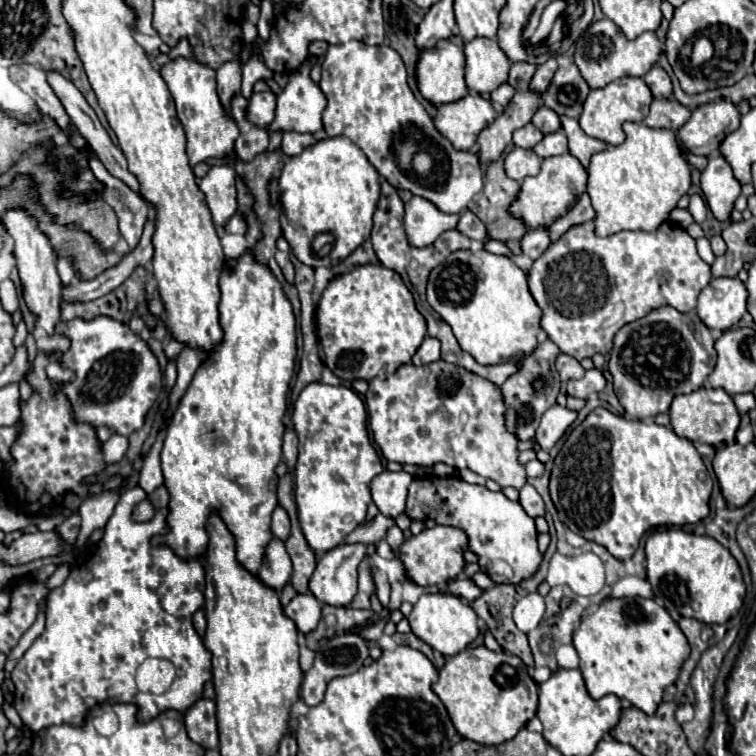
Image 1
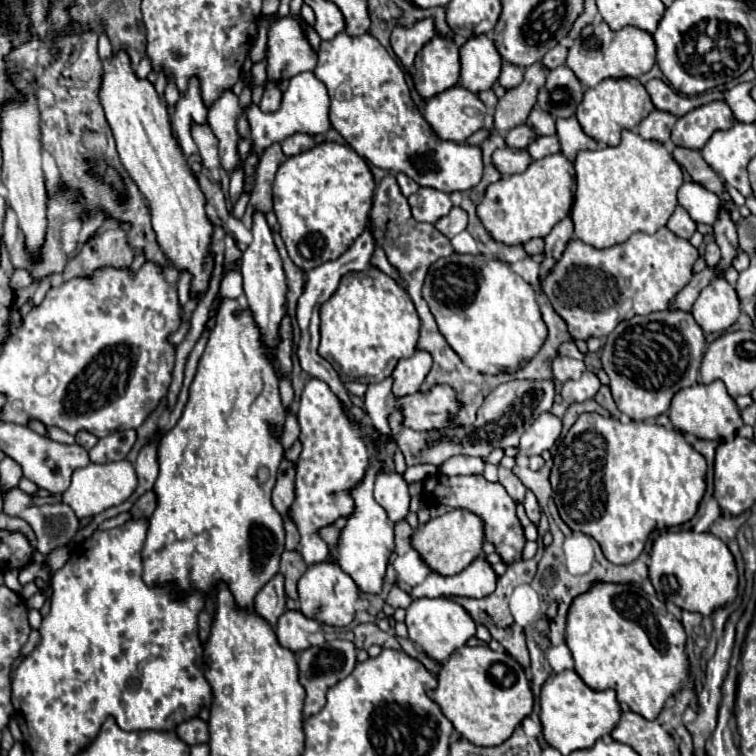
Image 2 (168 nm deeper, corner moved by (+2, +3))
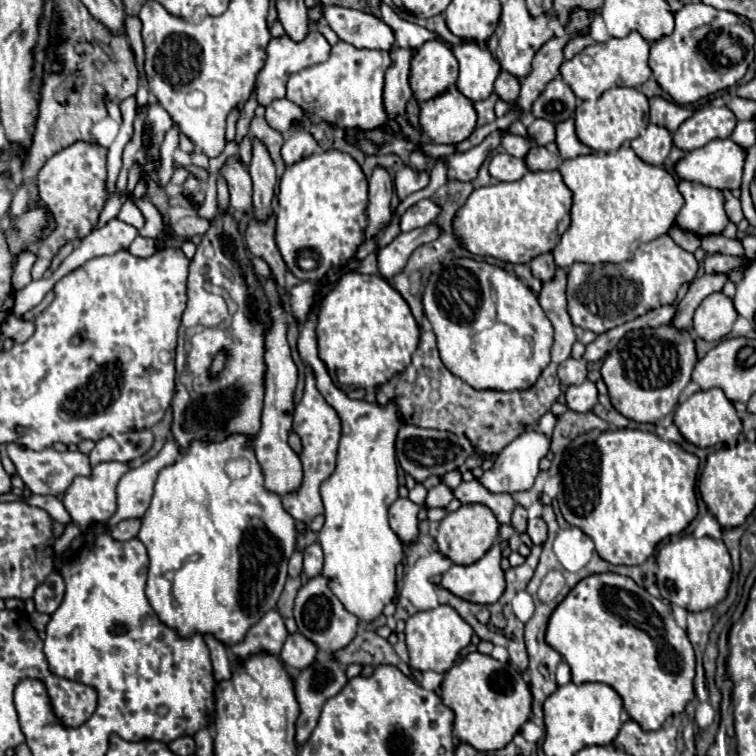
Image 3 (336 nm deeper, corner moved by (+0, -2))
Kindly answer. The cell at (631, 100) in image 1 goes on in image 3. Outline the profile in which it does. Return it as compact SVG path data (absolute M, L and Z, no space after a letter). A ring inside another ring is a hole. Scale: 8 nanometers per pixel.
M612 87L598 101L582 101L574 113L578 139L594 151L616 151L622 143L636 139L648 125L648 97L636 87Z

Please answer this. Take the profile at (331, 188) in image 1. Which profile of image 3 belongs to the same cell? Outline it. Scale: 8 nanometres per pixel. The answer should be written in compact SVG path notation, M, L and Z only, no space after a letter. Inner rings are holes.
M314 153L286 167L278 193L276 243L288 269L302 281L318 281L350 259L364 239L366 201L368 181L348 153Z

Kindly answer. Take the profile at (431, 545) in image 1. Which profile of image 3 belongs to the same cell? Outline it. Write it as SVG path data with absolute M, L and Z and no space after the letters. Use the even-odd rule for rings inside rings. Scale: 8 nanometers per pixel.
M478 503L462 505L460 509L456 509L454 513L448 513L440 521L434 541L438 545L438 551L444 557L448 557L452 563L456 563L456 565L472 565L492 547L494 539L498 539L498 527L500 525L498 525L494 513L488 507L478 505Z

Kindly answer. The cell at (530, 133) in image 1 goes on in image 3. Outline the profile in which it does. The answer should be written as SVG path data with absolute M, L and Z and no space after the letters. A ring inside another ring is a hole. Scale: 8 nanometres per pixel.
M504 135L502 147L506 153L510 153L514 157L524 157L530 151L530 141L526 137L520 137L520 135Z

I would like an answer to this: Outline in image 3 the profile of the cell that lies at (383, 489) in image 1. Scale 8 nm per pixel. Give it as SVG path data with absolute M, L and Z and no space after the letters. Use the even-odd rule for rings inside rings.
M398 497L390 509L388 509L388 517L390 517L390 527L394 529L394 533L402 539L402 541L414 541L418 535L418 515L420 507L416 503L412 503L410 499L402 499Z

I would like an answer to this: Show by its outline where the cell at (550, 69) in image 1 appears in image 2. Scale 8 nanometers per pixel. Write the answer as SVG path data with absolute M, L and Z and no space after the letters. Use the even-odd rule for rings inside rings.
M556 44L554 48L550 48L550 50L546 52L546 56L542 58L542 64L544 64L548 70L558 68L558 66L562 66L562 64L564 64L566 54L568 54L568 48L564 48L564 46Z

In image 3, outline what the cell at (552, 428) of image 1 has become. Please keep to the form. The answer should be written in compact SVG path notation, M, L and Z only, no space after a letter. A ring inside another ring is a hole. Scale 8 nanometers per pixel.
M536 429L524 431L524 435L520 435L520 439L514 439L508 447L504 447L504 451L500 451L500 455L494 461L494 467L480 477L480 483L492 493L516 493L516 491L530 489L540 471L538 463L542 457L546 457L548 451L550 451L548 435L544 435Z

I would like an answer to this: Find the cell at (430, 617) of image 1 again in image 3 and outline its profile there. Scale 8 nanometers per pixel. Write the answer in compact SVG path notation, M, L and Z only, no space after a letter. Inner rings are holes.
M438 605L430 611L418 611L410 619L406 619L406 645L410 653L410 665L418 671L446 673L454 665L460 651L470 643L472 635L472 627L450 605Z

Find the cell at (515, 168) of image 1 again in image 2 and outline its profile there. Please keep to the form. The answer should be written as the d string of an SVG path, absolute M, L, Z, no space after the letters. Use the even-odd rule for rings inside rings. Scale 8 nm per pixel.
M502 148L492 154L492 162L494 162L494 168L502 176L512 176L512 174L520 174L522 170L526 170L526 166L530 166L532 158L526 150Z

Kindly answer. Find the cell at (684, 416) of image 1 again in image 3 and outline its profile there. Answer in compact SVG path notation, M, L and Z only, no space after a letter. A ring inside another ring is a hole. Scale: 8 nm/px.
M708 389L696 391L686 401L682 401L674 411L674 425L680 429L682 437L696 447L712 447L716 443L734 443L742 433L742 421L736 415L734 405L726 399L724 391Z

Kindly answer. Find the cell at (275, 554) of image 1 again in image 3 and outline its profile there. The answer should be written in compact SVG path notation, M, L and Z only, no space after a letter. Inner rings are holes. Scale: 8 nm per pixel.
M272 609L248 629L248 635L240 643L232 645L232 651L236 657L246 657L258 651L268 651L272 655L278 655L286 637L288 631L284 627L284 619L276 609Z

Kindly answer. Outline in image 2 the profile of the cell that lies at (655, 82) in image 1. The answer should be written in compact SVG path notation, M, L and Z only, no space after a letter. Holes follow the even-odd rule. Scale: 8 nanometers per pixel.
M650 80L646 84L646 90L652 98L652 104L658 108L658 110L666 110L674 116L684 116L688 114L690 110L710 102L710 100L722 100L724 94L722 92L706 92L706 94L700 94L700 96L682 96L678 92L674 92L668 84L664 84L662 80Z

